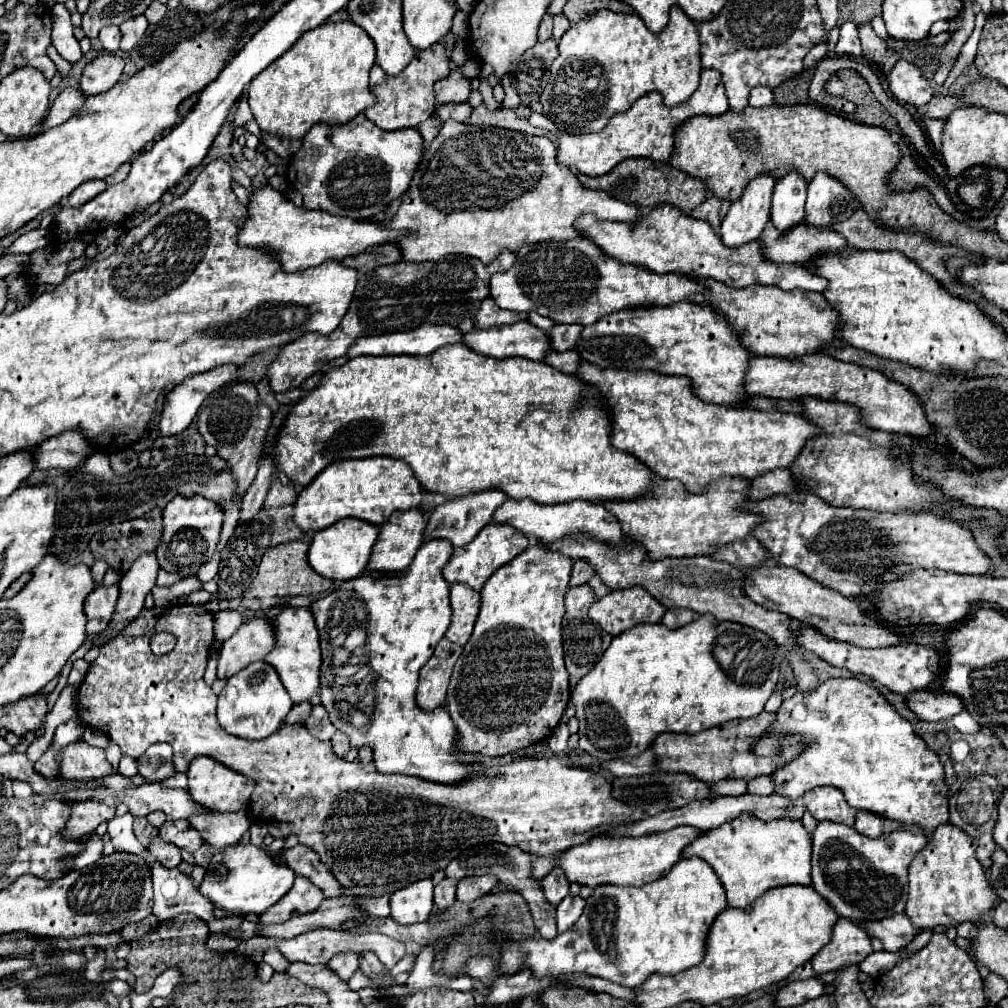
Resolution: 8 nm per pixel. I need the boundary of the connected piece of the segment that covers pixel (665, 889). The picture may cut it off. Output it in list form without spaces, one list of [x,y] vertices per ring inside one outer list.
[[[700,857],[680,859],[672,865],[672,871],[656,879],[654,883],[647,883],[640,887],[599,885],[594,889],[594,895],[586,901],[586,909],[582,917],[570,927],[570,931],[560,933],[556,939],[510,939],[506,937],[502,947],[500,963],[494,965],[490,955],[470,957],[468,963],[462,967],[464,975],[482,981],[484,985],[492,983],[498,975],[514,975],[522,969],[530,969],[534,977],[558,977],[562,973],[584,973],[608,979],[612,983],[624,987],[640,987],[650,975],[674,975],[698,965],[706,955],[706,937],[710,931],[710,923],[728,907],[726,893],[722,881],[714,873],[714,869]]]

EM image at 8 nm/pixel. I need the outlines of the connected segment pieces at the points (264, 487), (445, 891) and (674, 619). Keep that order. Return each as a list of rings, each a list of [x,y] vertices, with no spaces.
[[[260,459],[260,469],[258,469],[258,475],[250,487],[250,491],[244,495],[242,499],[242,509],[240,509],[240,519],[238,519],[238,525],[240,523],[250,523],[254,515],[258,515],[258,511],[262,509],[262,503],[264,503],[264,497],[266,497],[266,491],[268,491],[268,485],[270,485],[270,479],[274,475],[274,465],[270,459]]]
[[[442,879],[436,887],[434,887],[434,903],[440,911],[450,909],[456,901],[456,879]]]
[[[668,609],[662,617],[662,623],[668,627],[668,629],[678,629],[690,621],[694,621],[694,613],[690,609]]]

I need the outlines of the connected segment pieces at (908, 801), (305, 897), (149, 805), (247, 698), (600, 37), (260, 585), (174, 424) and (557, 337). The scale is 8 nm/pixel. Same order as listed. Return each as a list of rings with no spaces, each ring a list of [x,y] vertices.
[[[850,677],[830,679],[814,691],[796,693],[792,699],[786,699],[780,705],[770,733],[762,737],[762,741],[758,741],[758,755],[778,755],[778,741],[786,735],[806,735],[810,745],[802,751],[800,757],[796,757],[772,775],[778,795],[798,799],[814,787],[830,785],[840,789],[846,803],[854,809],[870,811],[874,815],[900,821],[904,825],[918,825],[928,839],[932,839],[932,833],[938,825],[950,823],[948,785],[944,779],[944,765],[938,753],[926,747],[926,743],[912,731],[912,725],[886,703],[876,687]]]
[[[296,877],[294,887],[274,907],[266,909],[260,915],[260,921],[262,923],[284,923],[294,915],[316,911],[322,901],[324,901],[324,895],[318,887],[314,887],[314,883],[306,881],[304,877]]]
[[[146,783],[136,789],[124,789],[112,793],[108,789],[96,791],[96,801],[110,803],[112,807],[124,803],[128,805],[134,817],[146,817],[152,811],[164,811],[170,819],[186,819],[194,811],[204,811],[198,803],[194,803],[186,789],[162,789],[160,783]]]
[[[258,661],[226,681],[224,691],[218,695],[218,723],[226,733],[242,739],[266,739],[282,727],[292,705],[294,703],[274,667]]]
[[[678,5],[670,9],[670,21],[660,33],[648,31],[638,15],[624,15],[600,9],[574,23],[562,35],[558,49],[560,55],[552,63],[548,83],[540,95],[540,103],[544,107],[544,115],[552,119],[560,131],[566,133],[590,133],[602,129],[606,119],[610,119],[614,113],[626,111],[638,97],[646,95],[648,91],[662,93],[668,107],[680,105],[696,91],[700,83],[702,65],[698,31],[694,21],[688,19],[688,15]]]
[[[304,535],[298,541],[292,543],[282,543],[278,547],[270,547],[258,567],[258,575],[256,579],[250,583],[250,587],[246,589],[246,593],[242,595],[244,601],[252,601],[252,599],[282,599],[282,597],[298,597],[298,595],[318,595],[318,593],[326,593],[332,585],[330,579],[318,575],[306,559],[306,551],[310,547],[312,537]]]
[[[220,365],[202,375],[188,377],[178,387],[174,387],[166,395],[166,405],[159,423],[159,436],[176,435],[184,431],[196,417],[202,401],[218,387],[232,381],[234,375],[236,365]]]
[[[554,325],[548,333],[550,339],[550,347],[552,351],[568,351],[574,349],[578,335],[582,333],[582,325]]]

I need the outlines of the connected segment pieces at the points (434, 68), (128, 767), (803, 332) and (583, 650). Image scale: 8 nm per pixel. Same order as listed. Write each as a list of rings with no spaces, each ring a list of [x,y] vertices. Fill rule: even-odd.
[[[436,43],[424,51],[418,51],[416,57],[410,61],[410,65],[398,75],[386,75],[378,65],[374,65],[370,71],[370,89],[378,101],[364,111],[366,117],[384,131],[396,131],[402,127],[420,125],[422,121],[430,119],[436,107],[432,85],[438,79],[444,79],[448,73],[450,73],[448,55],[442,43]]]
[[[122,755],[120,757],[118,773],[124,775],[124,777],[134,777],[136,775],[136,761],[132,757],[128,757],[128,755]]]
[[[692,275],[694,281],[702,283],[704,293],[690,295],[688,301],[696,305],[708,305],[716,313],[724,315],[728,325],[738,333],[742,347],[754,355],[768,357],[802,357],[818,353],[822,345],[834,339],[836,331],[836,311],[826,303],[820,293],[792,289],[782,291],[768,285],[750,285],[744,289],[732,289],[714,279],[704,279]]]
[[[590,585],[572,587],[566,593],[566,615],[564,615],[562,635],[564,635],[564,661],[570,673],[570,687],[578,685],[578,681],[598,663],[598,659],[604,655],[604,651],[612,641],[612,637],[604,633],[600,625],[588,617],[588,609],[592,603],[594,603],[594,591]]]

